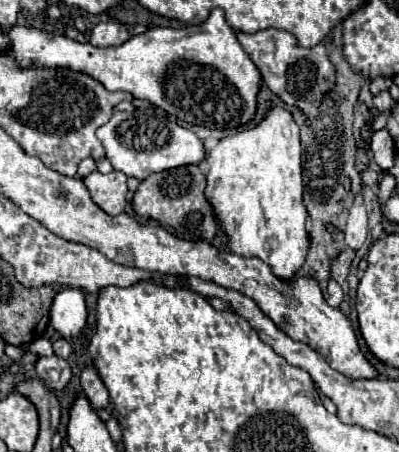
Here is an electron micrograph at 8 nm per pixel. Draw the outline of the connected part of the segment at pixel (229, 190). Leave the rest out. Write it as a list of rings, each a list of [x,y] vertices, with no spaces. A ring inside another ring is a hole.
[[[271,107],[261,123],[243,129],[235,135],[223,137],[211,153],[207,153],[209,173],[205,195],[215,209],[217,223],[229,237],[227,251],[237,255],[259,255],[273,273],[281,279],[291,279],[305,263],[309,251],[307,209],[303,205],[303,177],[301,177],[301,147],[299,127],[293,115],[283,107]]]

